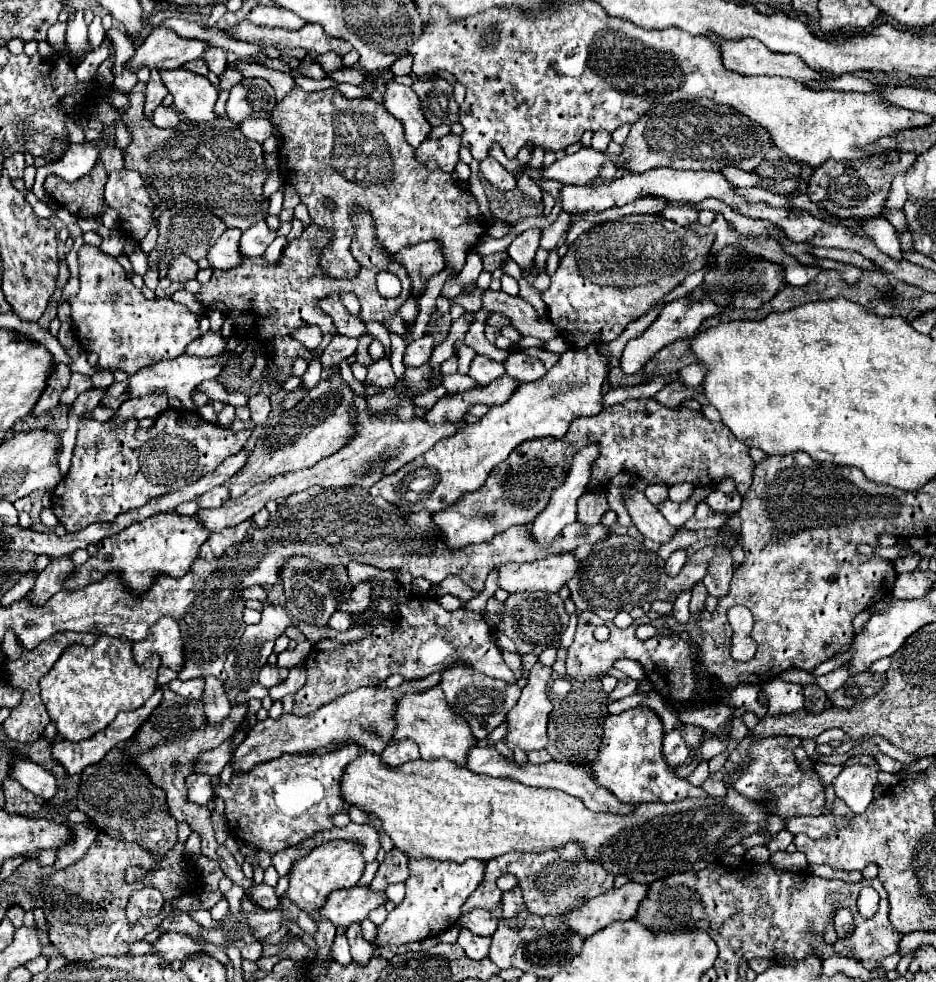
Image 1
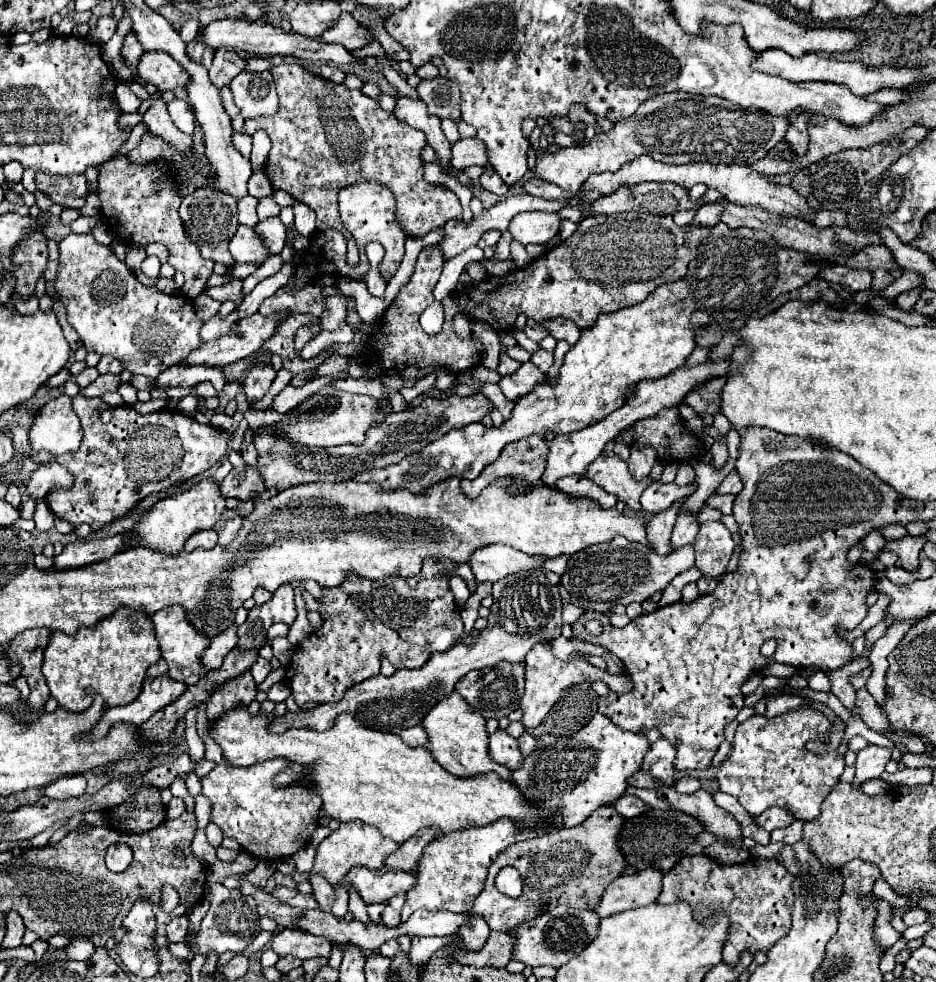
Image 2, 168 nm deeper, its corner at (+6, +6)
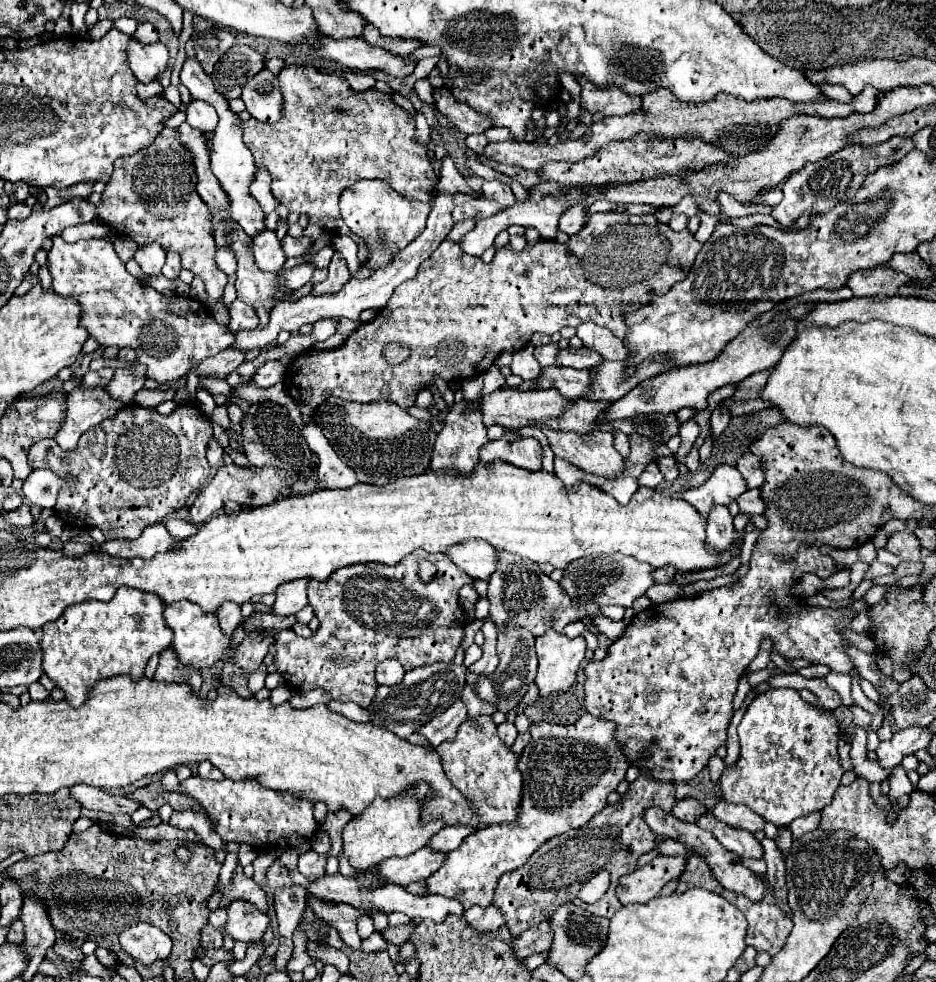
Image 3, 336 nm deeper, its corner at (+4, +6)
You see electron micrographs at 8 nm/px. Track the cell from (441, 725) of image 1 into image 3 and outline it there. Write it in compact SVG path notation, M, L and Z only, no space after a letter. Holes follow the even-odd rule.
M479 716L475 720L467 718L461 724L461 730L457 730L457 738L453 742L437 746L437 754L441 756L443 772L471 802L471 810L483 826L513 822L517 818L523 788L523 778L517 770L519 756L499 738L491 716Z

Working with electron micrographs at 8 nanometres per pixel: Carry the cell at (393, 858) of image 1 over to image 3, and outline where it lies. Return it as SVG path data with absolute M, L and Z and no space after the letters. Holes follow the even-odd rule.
M457 824L457 826L447 826L447 828L443 828L441 832L437 832L433 838L431 838L431 842L429 842L429 846L433 848L433 850L437 850L437 852L451 852L451 850L455 850L467 836L471 836L473 832L475 832L477 828L473 828L473 826L461 826L461 824Z

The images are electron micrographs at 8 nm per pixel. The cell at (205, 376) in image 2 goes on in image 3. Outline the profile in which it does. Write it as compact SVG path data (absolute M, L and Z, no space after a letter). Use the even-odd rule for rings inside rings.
M225 350L213 358L209 358L207 362L201 362L199 368L195 368L197 372L201 372L201 378L227 378L241 362L245 360L245 352L239 350Z

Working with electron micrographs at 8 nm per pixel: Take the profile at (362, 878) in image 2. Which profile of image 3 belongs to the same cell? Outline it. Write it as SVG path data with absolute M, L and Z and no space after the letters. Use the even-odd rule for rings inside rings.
M425 846L409 856L383 860L377 866L377 870L389 884L405 886L409 882L427 880L433 872L437 872L441 868L443 862L445 862L445 854L439 854L439 852L431 850L431 846Z

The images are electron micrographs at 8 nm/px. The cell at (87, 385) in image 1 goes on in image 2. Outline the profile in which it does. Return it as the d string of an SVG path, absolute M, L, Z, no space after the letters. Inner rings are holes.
M85 368L85 370L81 370L81 372L75 376L75 380L77 380L77 384L79 384L81 388L85 388L85 386L89 386L97 376L99 376L99 374L97 374L95 368Z

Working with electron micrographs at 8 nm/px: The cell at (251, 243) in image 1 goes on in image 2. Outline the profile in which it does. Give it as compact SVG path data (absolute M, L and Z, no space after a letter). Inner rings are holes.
M277 216L275 218L267 218L267 220L259 220L253 226L253 232L263 238L263 244L269 248L271 254L279 254L281 252L281 248L285 244L283 232L287 234L287 228L283 230L283 222Z

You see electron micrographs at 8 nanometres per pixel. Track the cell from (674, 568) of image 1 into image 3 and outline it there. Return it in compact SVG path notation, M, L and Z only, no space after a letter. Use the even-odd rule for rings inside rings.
M717 466L711 478L699 486L683 492L683 500L693 504L697 512L707 518L713 504L729 504L747 490L745 478L733 466Z

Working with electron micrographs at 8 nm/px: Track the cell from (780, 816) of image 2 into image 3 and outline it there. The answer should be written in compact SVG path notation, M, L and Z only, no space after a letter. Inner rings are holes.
M719 800L711 812L723 824L741 828L741 830L749 830L753 834L757 830L763 830L763 826L765 826L765 820L759 814L755 814L753 810L749 810L747 806L741 806L741 804L729 804L725 800Z

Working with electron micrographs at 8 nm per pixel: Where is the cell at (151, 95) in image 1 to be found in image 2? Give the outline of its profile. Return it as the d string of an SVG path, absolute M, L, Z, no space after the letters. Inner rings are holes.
M161 98L153 100L149 110L143 114L143 122L147 124L149 132L159 134L167 142L175 144L179 152L183 152L183 150L193 146L193 136L191 134L183 134L179 128L175 128L175 124L171 122L171 118L167 114L167 104Z

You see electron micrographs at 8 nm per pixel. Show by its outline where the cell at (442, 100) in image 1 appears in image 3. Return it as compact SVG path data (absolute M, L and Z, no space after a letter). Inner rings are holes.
M447 88L435 90L435 106L449 122L453 122L465 134L481 134L493 128L493 122L489 120L489 116L479 114L465 102L457 102Z

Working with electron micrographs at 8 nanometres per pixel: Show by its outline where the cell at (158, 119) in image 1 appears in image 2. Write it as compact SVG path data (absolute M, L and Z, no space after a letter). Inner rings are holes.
M177 98L177 100L171 100L171 104L167 104L167 110L169 110L169 116L173 120L173 124L185 132L185 134L193 134L193 128L195 128L195 114L191 110L191 104Z

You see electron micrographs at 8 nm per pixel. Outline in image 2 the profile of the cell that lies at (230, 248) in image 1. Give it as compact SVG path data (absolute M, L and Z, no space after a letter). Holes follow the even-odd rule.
M237 226L235 236L229 240L229 252L235 258L235 262L263 264L269 258L269 250L249 226Z

